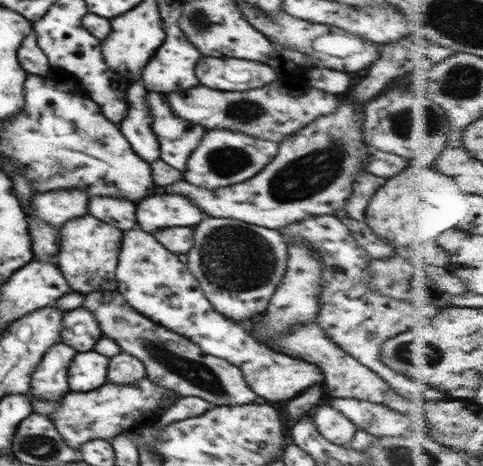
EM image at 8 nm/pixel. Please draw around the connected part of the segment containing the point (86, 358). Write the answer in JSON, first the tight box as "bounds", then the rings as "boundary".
{"bounds":[69,352,109,392],"boundary":[[[97,352],[77,354],[69,366],[69,388],[73,392],[89,392],[107,382],[109,358]]]}

